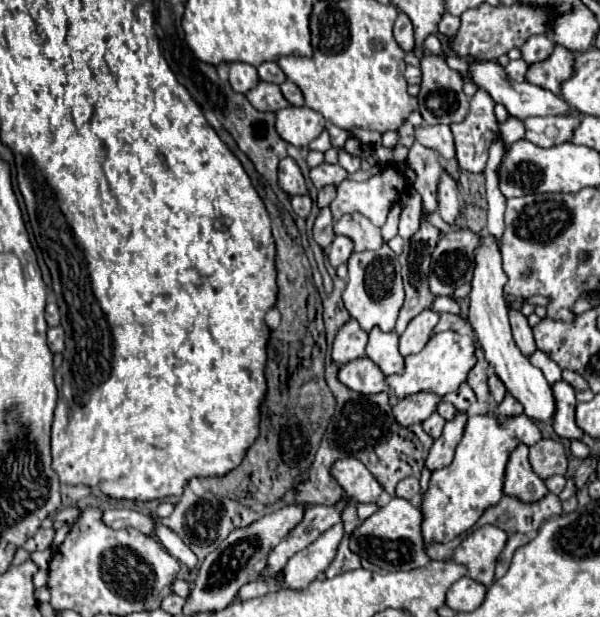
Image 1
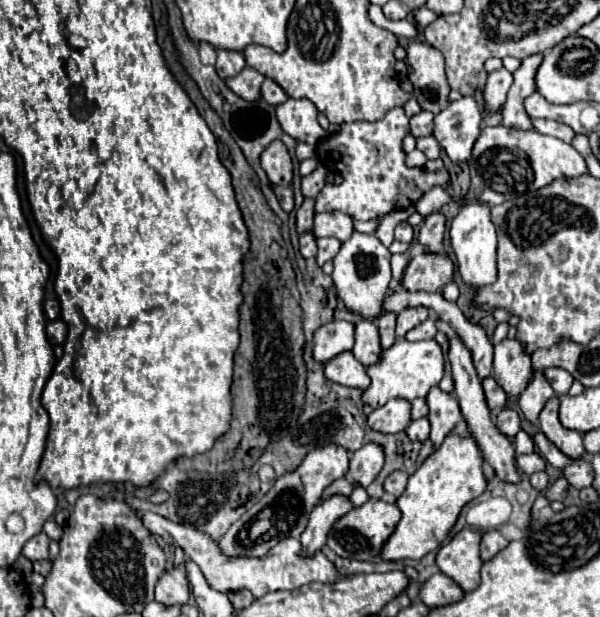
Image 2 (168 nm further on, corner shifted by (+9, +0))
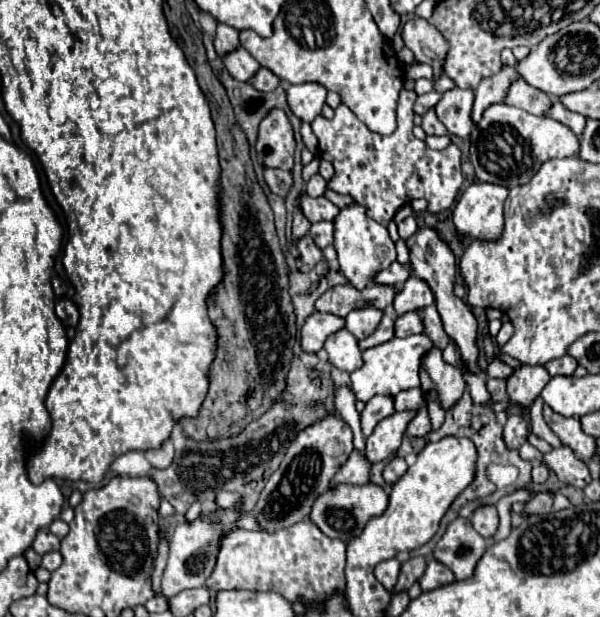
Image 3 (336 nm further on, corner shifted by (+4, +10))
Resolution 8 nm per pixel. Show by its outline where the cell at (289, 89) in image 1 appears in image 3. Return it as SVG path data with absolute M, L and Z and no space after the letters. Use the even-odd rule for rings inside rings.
M261 67L261 69L249 79L249 83L251 83L257 91L269 91L269 89L275 89L275 87L279 85L279 77L277 77L273 71Z

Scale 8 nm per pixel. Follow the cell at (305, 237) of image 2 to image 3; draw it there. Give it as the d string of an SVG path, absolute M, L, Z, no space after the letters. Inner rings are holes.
M305 235L297 241L297 249L299 249L299 259L303 263L299 267L299 271L303 271L303 273L311 271L323 259L321 249L317 249L317 245L313 245L313 241L309 241L309 235Z

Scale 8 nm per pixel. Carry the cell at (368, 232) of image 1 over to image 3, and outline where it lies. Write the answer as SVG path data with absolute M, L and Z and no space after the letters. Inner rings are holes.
M305 191L299 195L299 207L303 211L303 215L311 221L311 223L317 223L317 221L333 221L333 217L339 213L339 207L333 205L327 197L309 197Z

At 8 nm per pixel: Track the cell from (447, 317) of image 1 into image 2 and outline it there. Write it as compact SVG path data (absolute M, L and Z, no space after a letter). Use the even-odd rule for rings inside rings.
M426 319L424 323L420 323L420 325L418 325L418 327L414 327L412 331L408 331L406 339L408 339L408 341L434 339L434 337L436 337L436 333L438 333L438 329L436 329L436 321L432 321L432 319Z

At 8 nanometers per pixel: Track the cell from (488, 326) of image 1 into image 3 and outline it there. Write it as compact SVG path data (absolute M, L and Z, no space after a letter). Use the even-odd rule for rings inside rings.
M483 181L469 185L453 211L457 231L469 233L469 239L497 237L503 225L503 203L507 193L509 189L503 185Z

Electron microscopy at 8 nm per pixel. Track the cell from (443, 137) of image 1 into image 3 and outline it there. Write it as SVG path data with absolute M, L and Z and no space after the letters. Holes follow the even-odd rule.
M429 91L429 93L425 93L425 95L419 95L417 101L415 101L415 113L417 113L417 115L423 115L427 109L435 107L439 99L441 99L441 95L439 95L437 91Z

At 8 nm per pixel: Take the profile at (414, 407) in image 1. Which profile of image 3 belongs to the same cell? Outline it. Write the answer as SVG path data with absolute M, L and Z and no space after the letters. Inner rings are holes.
M377 395L371 401L365 403L365 409L361 411L361 431L365 437L371 435L371 431L375 429L375 425L389 417L389 413L395 413L393 409L393 399L385 397L385 395Z

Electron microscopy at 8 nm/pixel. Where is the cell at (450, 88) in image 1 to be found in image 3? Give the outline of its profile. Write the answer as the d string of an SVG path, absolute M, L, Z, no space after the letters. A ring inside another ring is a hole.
M421 17L409 19L401 29L401 37L405 41L405 47L415 53L415 59L419 63L427 63L433 67L437 79L441 75L441 65L449 49L445 37L441 37L441 33L427 19Z

